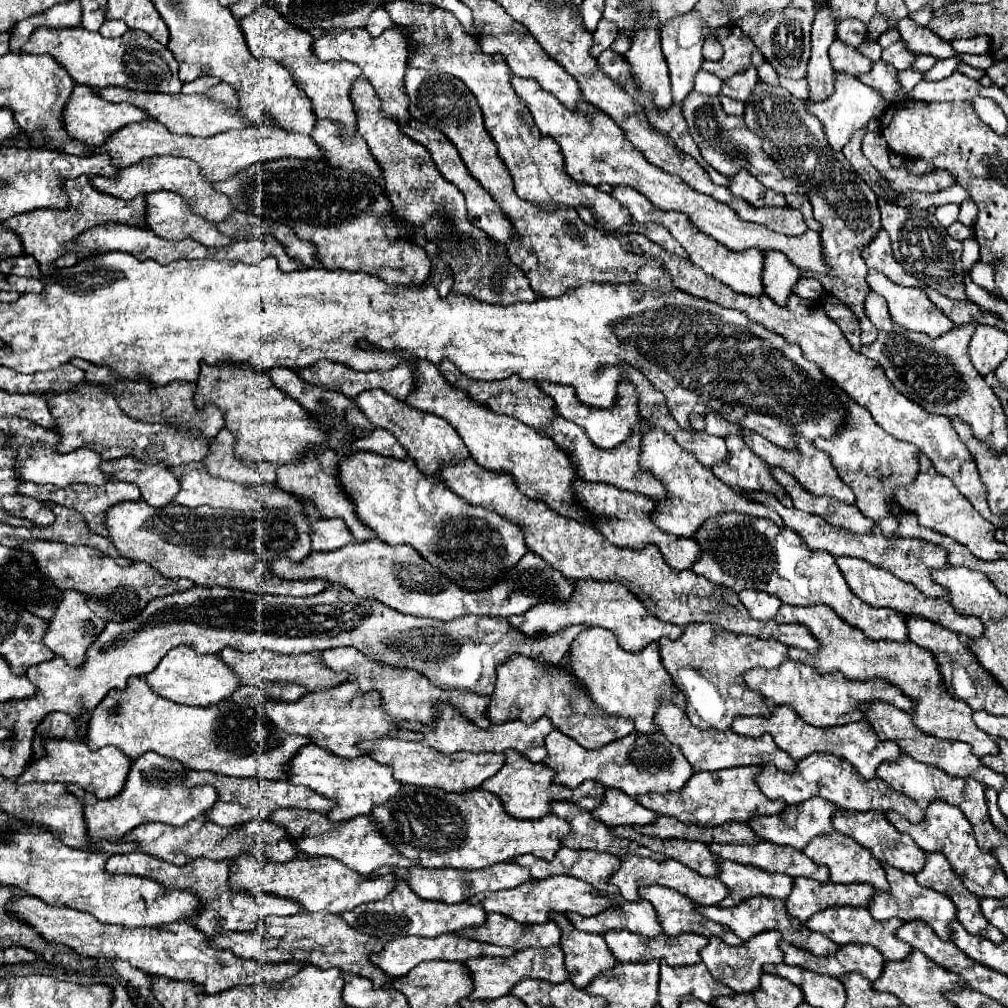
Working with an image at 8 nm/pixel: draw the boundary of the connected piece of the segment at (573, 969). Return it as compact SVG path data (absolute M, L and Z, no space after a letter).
M549 913L549 919L563 931L561 947L565 951L565 967L573 985L585 989L593 977L599 977L617 965L617 959L609 953L609 947L601 935L573 929L565 913Z

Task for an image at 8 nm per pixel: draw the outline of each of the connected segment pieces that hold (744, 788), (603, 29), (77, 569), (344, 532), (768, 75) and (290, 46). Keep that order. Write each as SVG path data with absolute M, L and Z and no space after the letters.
M757 767L721 769L717 773L703 771L703 773L695 773L679 793L667 793L667 795L647 793L647 795L637 797L637 801L643 807L647 807L659 815L677 817L679 821L693 823L693 825L705 825L705 827L723 825L725 821L747 823L759 815L781 813L787 807L785 801L771 801L769 797L765 797L761 793L761 789L757 789L757 781L755 781L757 773L761 773L761 769L757 769Z
M601 19L595 33L593 33L593 47L591 47L591 55L599 57L605 49L611 47L611 43L617 37L617 25L613 25L611 21Z
M29 541L21 547L31 553L43 575L53 579L59 589L75 589L89 599L89 607L105 621L127 621L145 609L145 605L163 595L193 587L189 579L167 579L147 563L131 563L121 567L109 555L93 555L89 547L71 547L49 541Z
M317 519L311 523L313 551L335 551L351 541L353 535L341 519Z
M763 61L759 65L759 79L769 85L777 85L777 73L775 73L773 65L769 65L769 61Z
M263 5L253 15L239 21L241 31L245 33L245 39L253 51L255 57L271 57L279 61L283 67L287 67L295 79L295 85L307 93L307 97L313 103L313 113L319 119L331 119L341 125L341 137L349 139L357 135L357 117L353 109L353 101L349 99L349 93L353 89L353 81L357 75L361 75L361 69L347 61L319 61L313 53L313 37L293 25L289 25L273 7Z

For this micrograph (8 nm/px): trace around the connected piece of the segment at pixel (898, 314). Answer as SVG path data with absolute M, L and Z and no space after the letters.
M871 269L869 271L869 277L867 277L867 283L871 287L871 291L883 295L887 299L887 305L889 305L889 315L891 319L909 329L909 331L917 331L917 333L925 333L927 337L941 337L941 333L947 333L949 329L955 327L953 321L949 321L949 317L945 317L945 313L941 313L941 309L937 309L937 305L933 305L929 301L929 297L925 297L925 293L921 289L915 289L915 287L901 287L901 285L895 285L893 281L889 281L883 273Z

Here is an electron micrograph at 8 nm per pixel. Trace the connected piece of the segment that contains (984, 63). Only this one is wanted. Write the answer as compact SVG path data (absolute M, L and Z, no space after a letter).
M961 55L961 57L963 57L963 63L969 63L977 69L987 69L993 63L993 59L989 55Z

